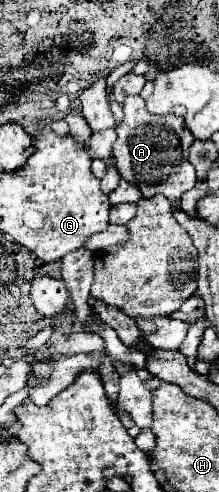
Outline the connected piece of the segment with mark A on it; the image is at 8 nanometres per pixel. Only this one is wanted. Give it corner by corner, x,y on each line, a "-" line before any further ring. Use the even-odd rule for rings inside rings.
126,97
124,99
124,119
118,123
116,133
118,139
112,145
114,157
118,161
120,175
136,183
144,197
152,197
162,193
170,201
182,197
182,193
190,191
196,185
196,171
192,165
178,165
180,159
186,157
188,145
194,141
192,133
182,125
180,117
168,115
152,115
146,111
146,103
142,97

